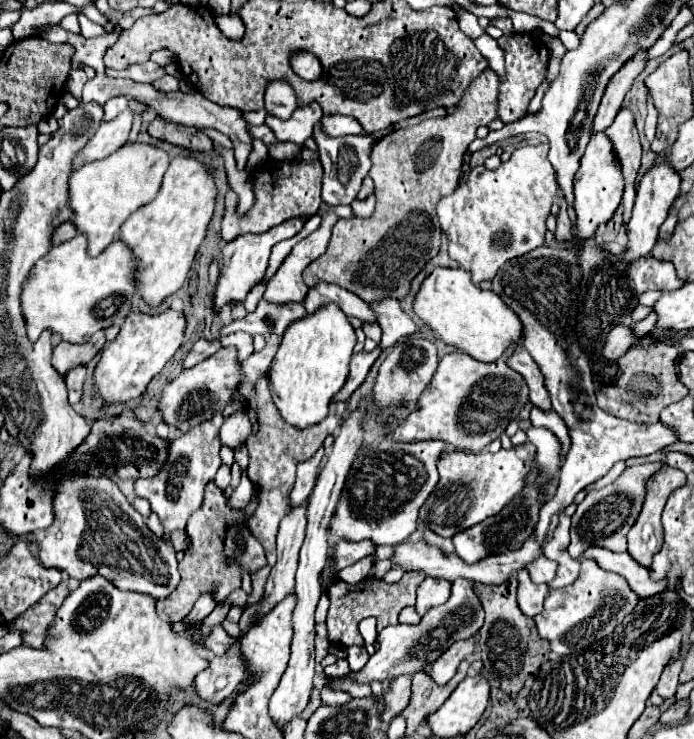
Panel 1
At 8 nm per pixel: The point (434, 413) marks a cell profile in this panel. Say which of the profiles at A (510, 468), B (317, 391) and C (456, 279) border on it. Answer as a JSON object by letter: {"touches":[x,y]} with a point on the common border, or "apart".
{"A":{"touches":[466,451]},"B":"apart","C":{"touches":[476,359]}}

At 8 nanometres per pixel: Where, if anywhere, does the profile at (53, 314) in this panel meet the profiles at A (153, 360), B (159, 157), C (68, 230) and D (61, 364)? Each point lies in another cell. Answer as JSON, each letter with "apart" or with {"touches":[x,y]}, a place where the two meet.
{"A":{"touches":[125,318]},"B":{"touches":[86,245]},"C":{"touches":[65,241]},"D":{"touches":[83,342]}}

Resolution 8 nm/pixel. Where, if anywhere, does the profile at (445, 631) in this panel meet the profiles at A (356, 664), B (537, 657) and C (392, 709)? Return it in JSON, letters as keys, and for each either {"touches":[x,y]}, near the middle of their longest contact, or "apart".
{"A":{"touches":[362,667]},"B":{"touches":[481,607]},"C":{"touches":[399,676]}}

